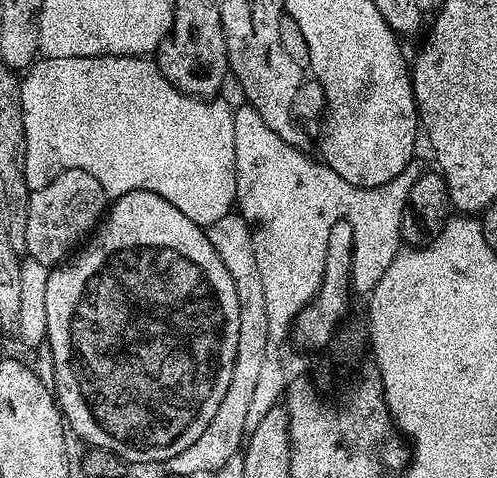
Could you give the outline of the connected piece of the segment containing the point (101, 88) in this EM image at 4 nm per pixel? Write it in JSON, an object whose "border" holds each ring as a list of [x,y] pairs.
{"border":[[[51,56],[45,58],[38,58],[29,67],[28,71],[21,77],[20,91],[22,94],[22,121],[24,122],[24,130],[26,131],[26,165],[24,166],[24,174],[26,175],[26,184],[31,190],[40,189],[48,185],[58,174],[62,171],[79,168],[86,170],[89,174],[95,175],[106,191],[107,197],[117,198],[128,194],[132,190],[140,190],[144,188],[149,192],[156,192],[163,196],[168,202],[172,202],[174,206],[182,214],[188,218],[192,218],[192,222],[208,226],[212,222],[216,222],[220,218],[231,215],[232,209],[236,204],[236,146],[234,145],[234,108],[231,105],[226,105],[222,98],[199,98],[197,96],[187,96],[185,92],[181,92],[173,84],[168,82],[168,78],[164,78],[164,74],[158,68],[157,63],[153,59],[146,56],[77,56],[76,58],[52,58]]]}

